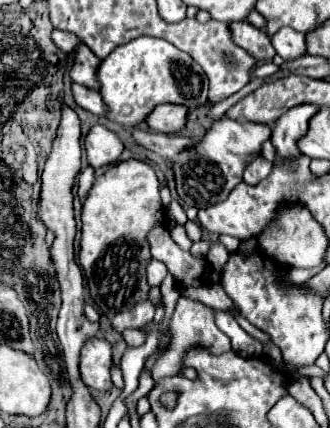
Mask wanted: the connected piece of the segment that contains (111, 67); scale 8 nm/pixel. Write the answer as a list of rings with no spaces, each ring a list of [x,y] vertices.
[[[137,37],[127,45],[119,45],[97,71],[101,95],[109,105],[109,119],[125,127],[145,123],[147,115],[161,103],[177,103],[199,107],[207,101],[207,75],[205,71],[175,45],[157,37]]]

